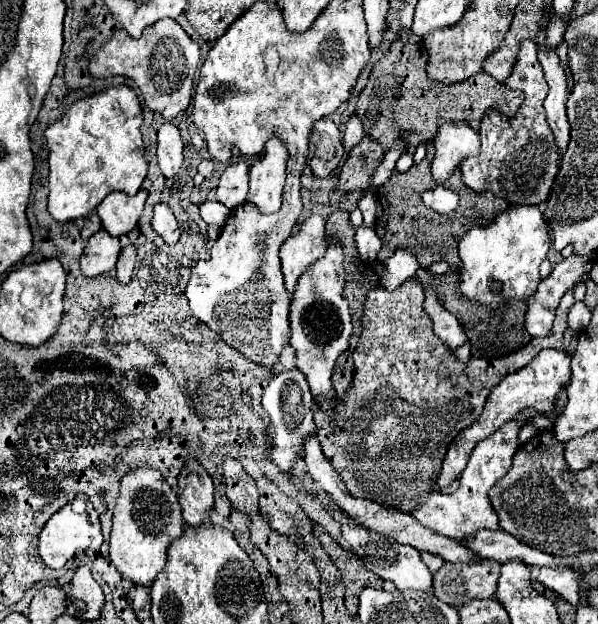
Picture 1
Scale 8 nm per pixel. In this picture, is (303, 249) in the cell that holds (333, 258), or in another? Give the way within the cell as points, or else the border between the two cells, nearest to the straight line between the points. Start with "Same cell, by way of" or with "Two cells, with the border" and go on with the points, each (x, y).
Two cells, with the border (291, 296), (294, 294), (295, 286), (301, 274), (325, 254), (328, 248), (328, 241)

